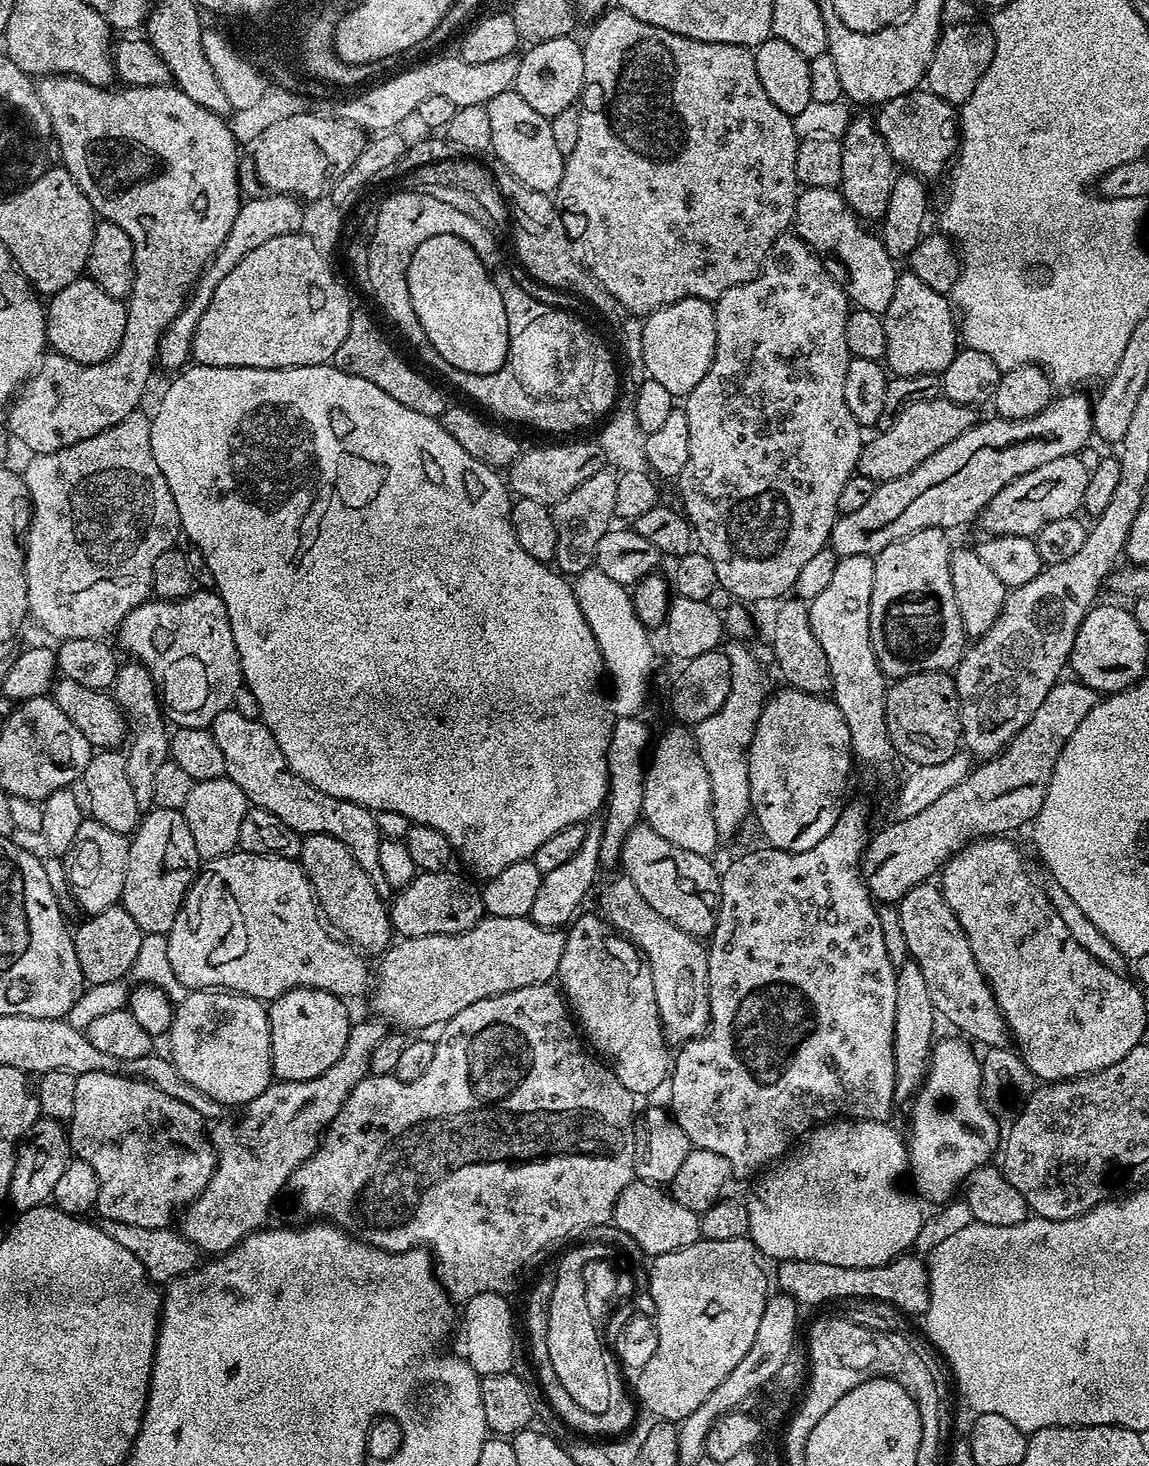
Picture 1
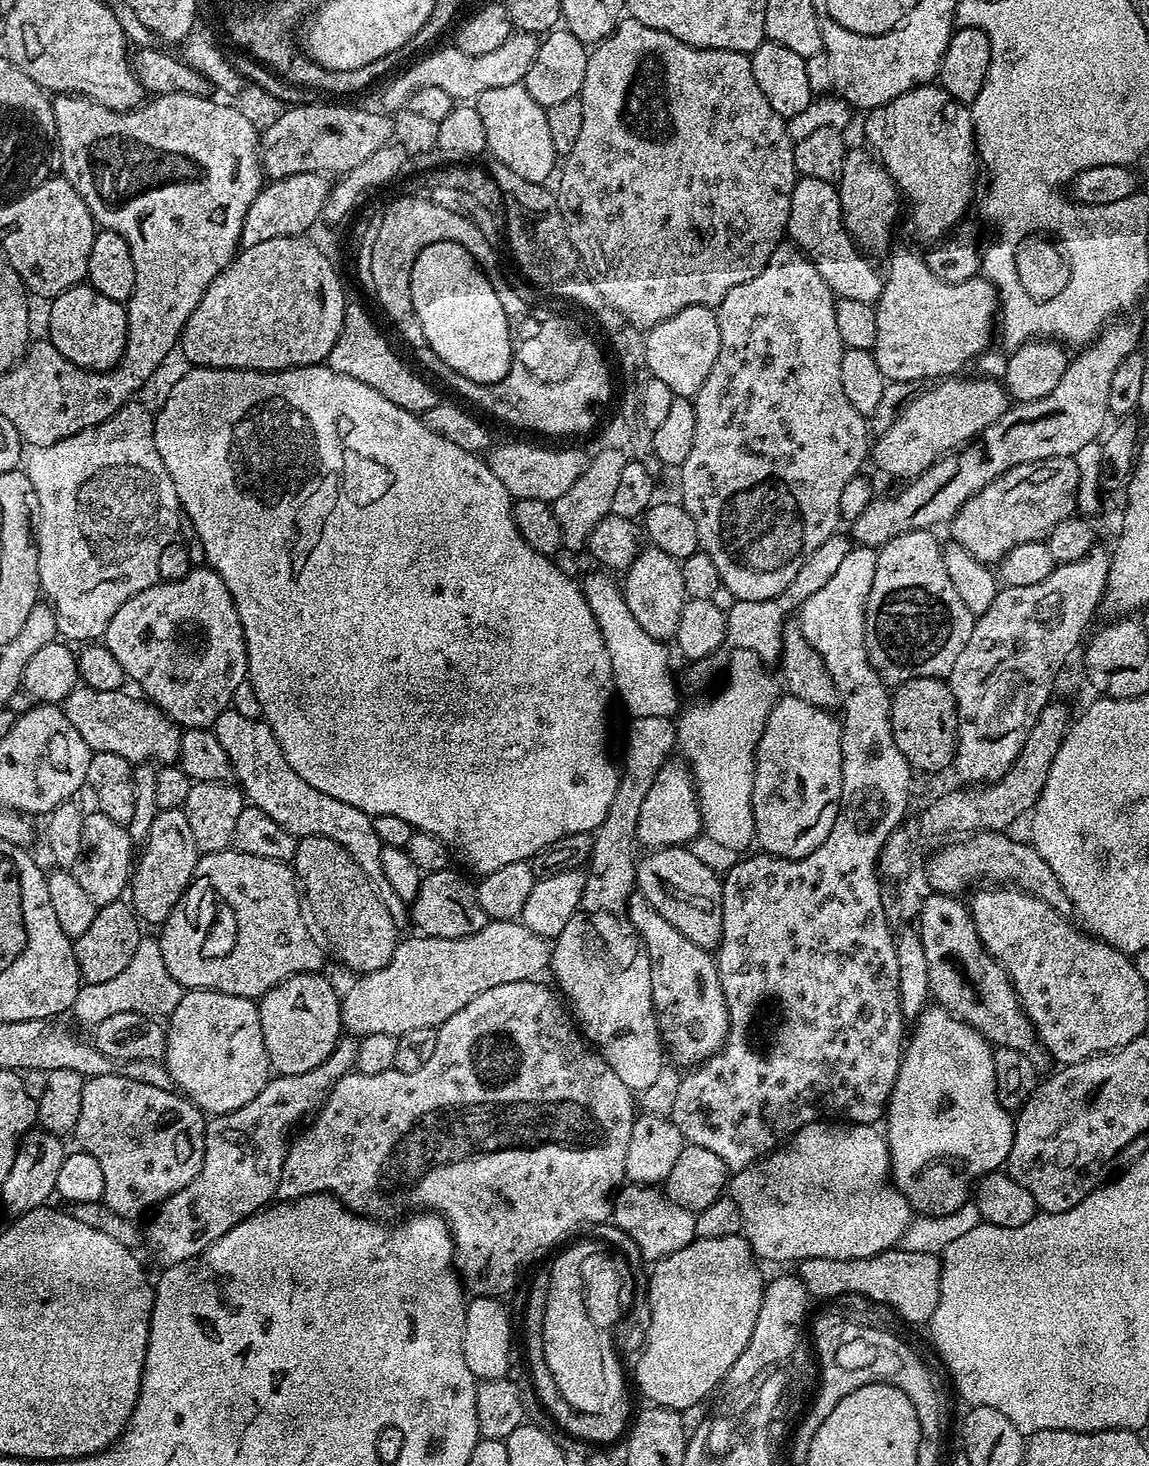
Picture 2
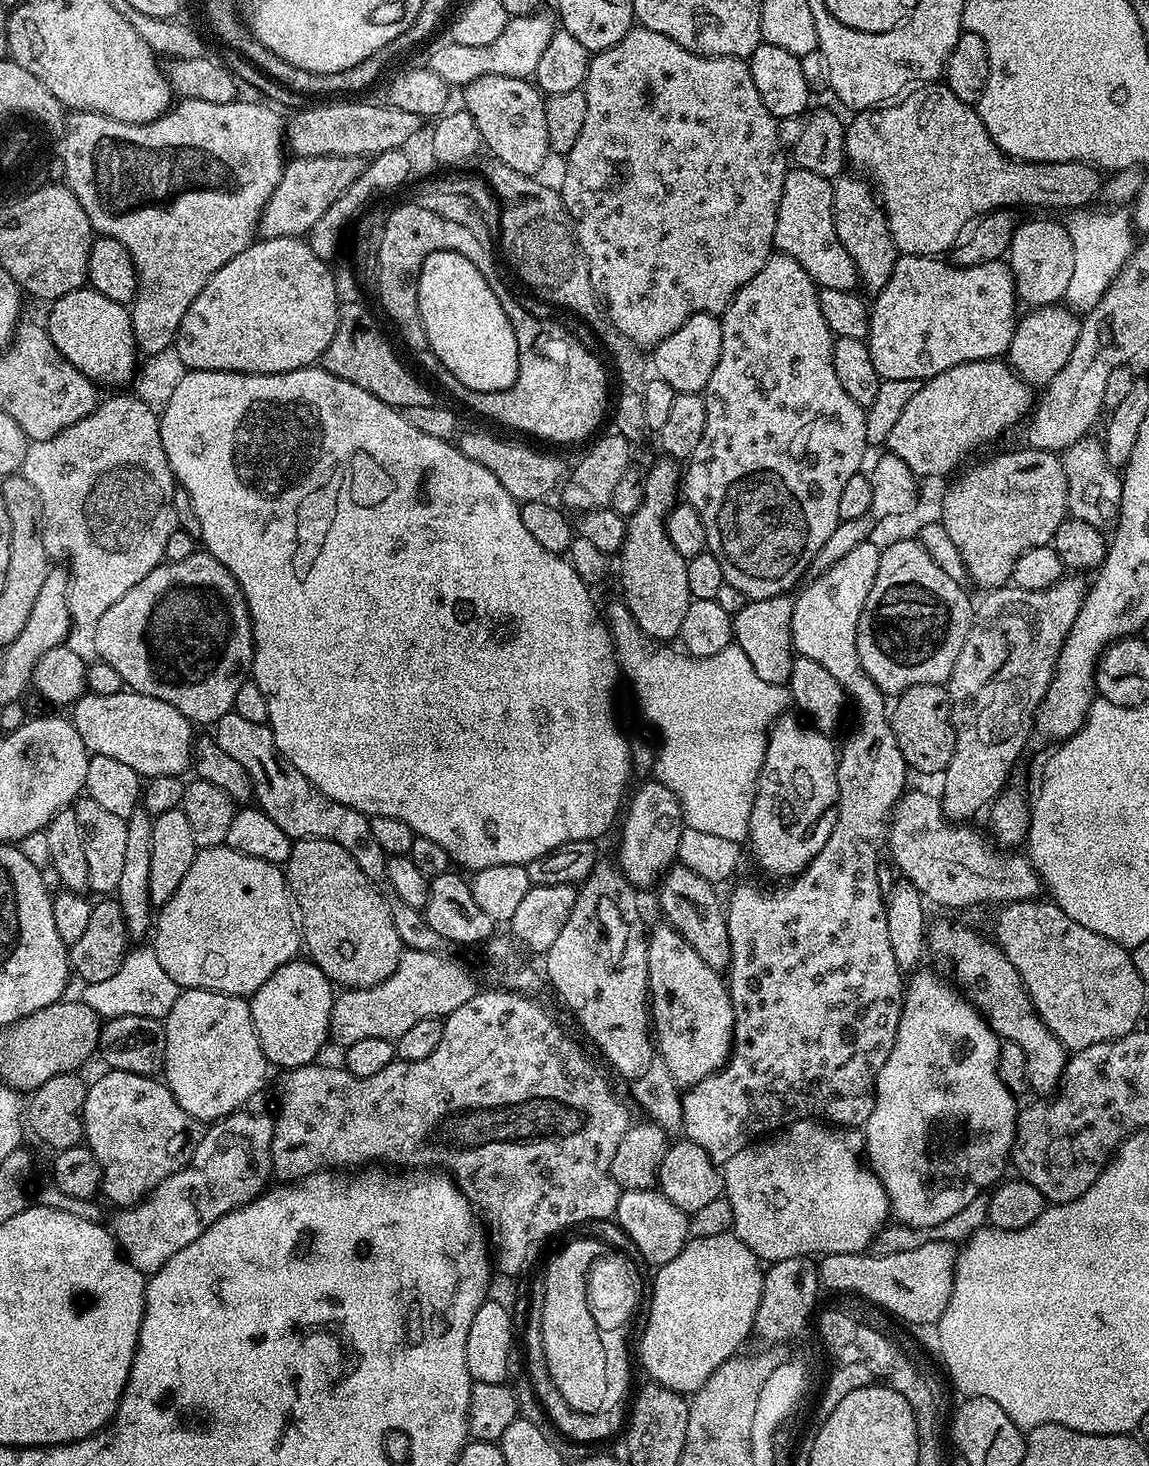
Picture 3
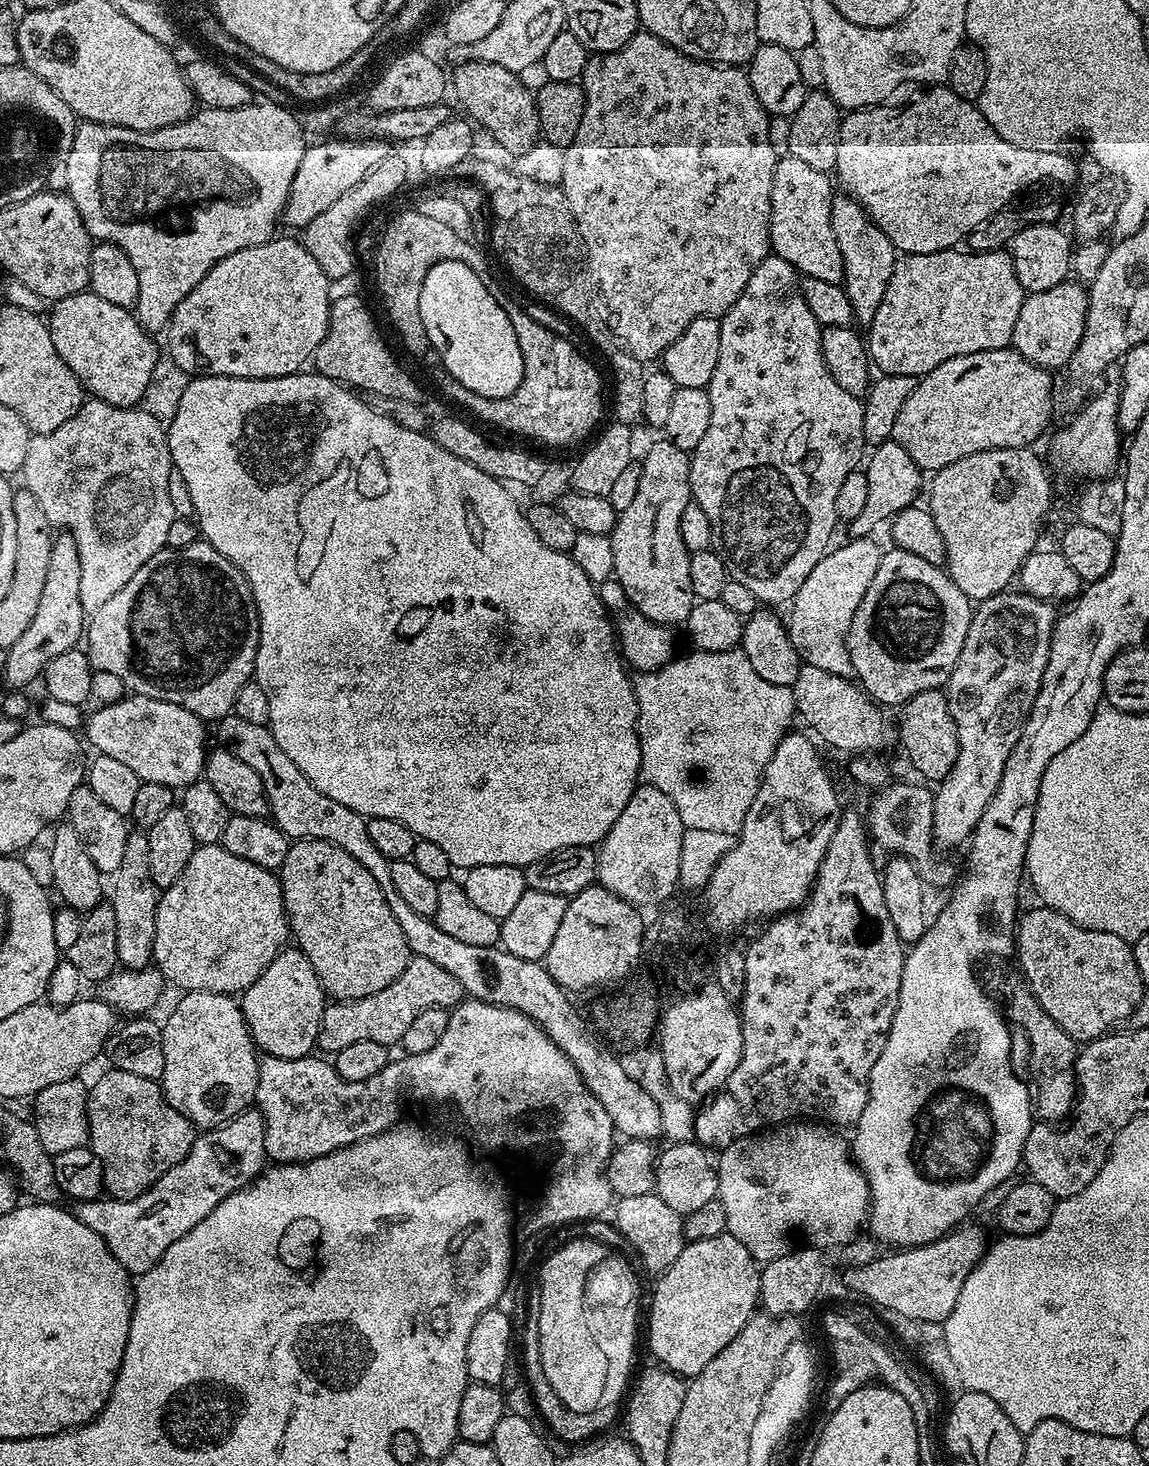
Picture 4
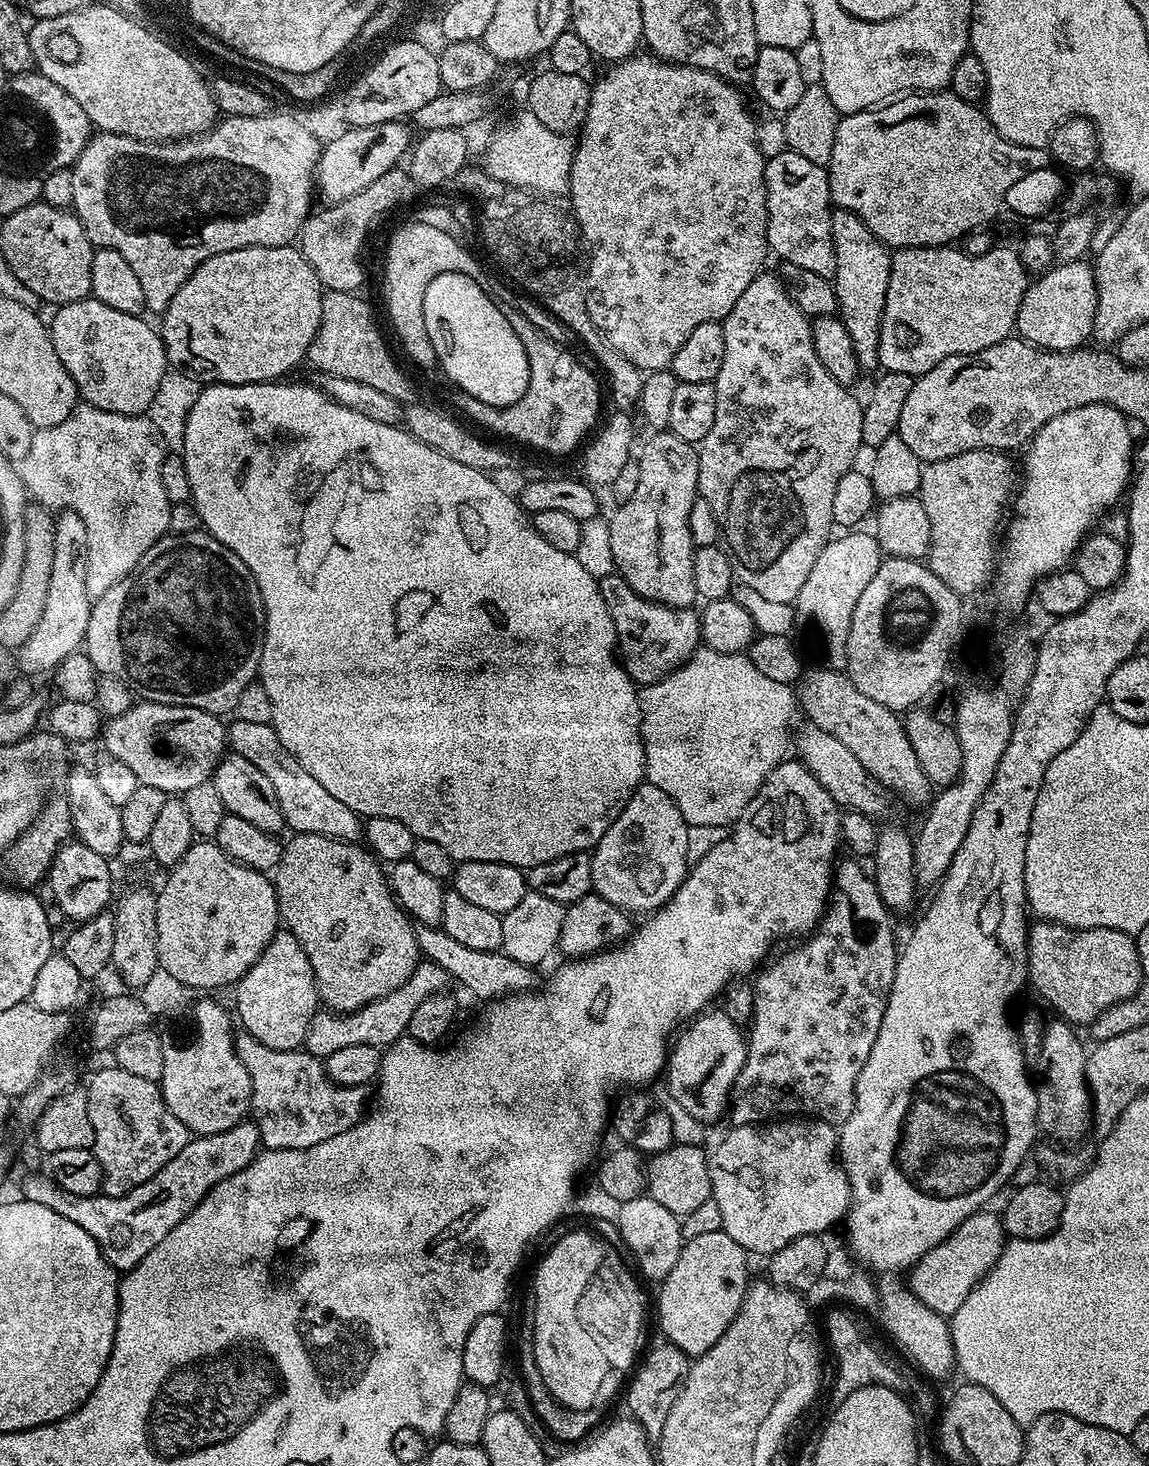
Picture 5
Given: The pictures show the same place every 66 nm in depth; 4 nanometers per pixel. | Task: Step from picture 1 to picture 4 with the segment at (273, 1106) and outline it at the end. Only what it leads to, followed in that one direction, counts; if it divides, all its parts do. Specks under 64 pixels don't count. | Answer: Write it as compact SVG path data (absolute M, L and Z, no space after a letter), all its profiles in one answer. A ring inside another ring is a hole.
M245 1110L239 1112L233 1120L201 1131L186 1158L170 1166L170 1170L166 1170L166 1174L162 1174L158 1182L138 1194L138 1198L82 1200L75 1205L74 1214L82 1223L90 1226L90 1230L94 1230L98 1238L106 1242L110 1254L114 1254L114 1258L122 1262L129 1274L139 1278L146 1270L150 1270L150 1266L158 1262L158 1258L162 1258L162 1254L166 1254L166 1250L170 1250L170 1246L174 1246L174 1242L178 1242L178 1238L182 1238L182 1234L190 1234L190 1230L194 1230L194 1226L198 1226L198 1222L202 1222L202 1218L206 1218L206 1214L210 1214L210 1210L214 1210L214 1206L218 1206L222 1198L238 1191L239 1188L247 1188L252 1181L258 1179L266 1167L267 1160L268 1155L264 1149L264 1120L259 1111Z

